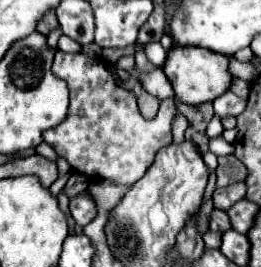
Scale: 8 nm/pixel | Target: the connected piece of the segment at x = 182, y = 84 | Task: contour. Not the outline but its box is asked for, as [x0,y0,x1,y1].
[163,47,233,105]

